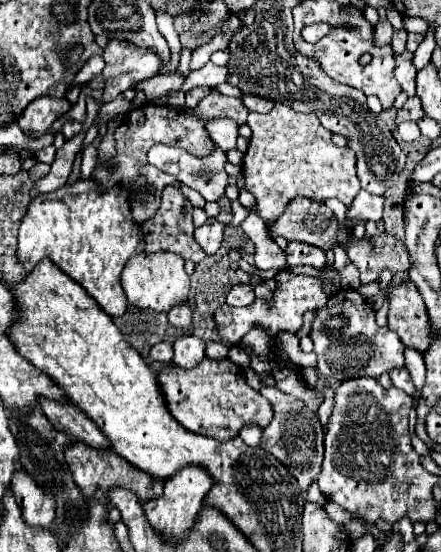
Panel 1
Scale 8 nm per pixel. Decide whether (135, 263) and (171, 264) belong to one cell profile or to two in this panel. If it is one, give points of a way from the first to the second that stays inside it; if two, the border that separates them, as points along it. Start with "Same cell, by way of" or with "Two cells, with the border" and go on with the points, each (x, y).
Same cell, by way of (153, 264)

